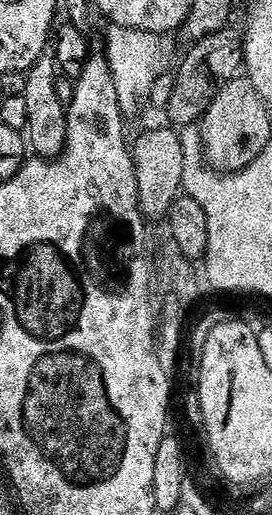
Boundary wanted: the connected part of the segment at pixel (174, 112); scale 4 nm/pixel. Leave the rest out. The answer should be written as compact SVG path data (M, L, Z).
M229 26L221 30L221 32L215 32L212 36L208 36L206 39L199 41L188 52L188 57L184 60L184 65L180 68L180 73L176 76L176 85L172 88L172 97L167 97L166 106L168 102L168 116L173 125L176 126L192 126L197 122L203 121L204 116L210 110L210 106L214 102L214 98L218 98L218 94L221 90L228 85L228 83L234 79L237 79L241 75L244 68L244 37L239 31L235 32L235 27Z

